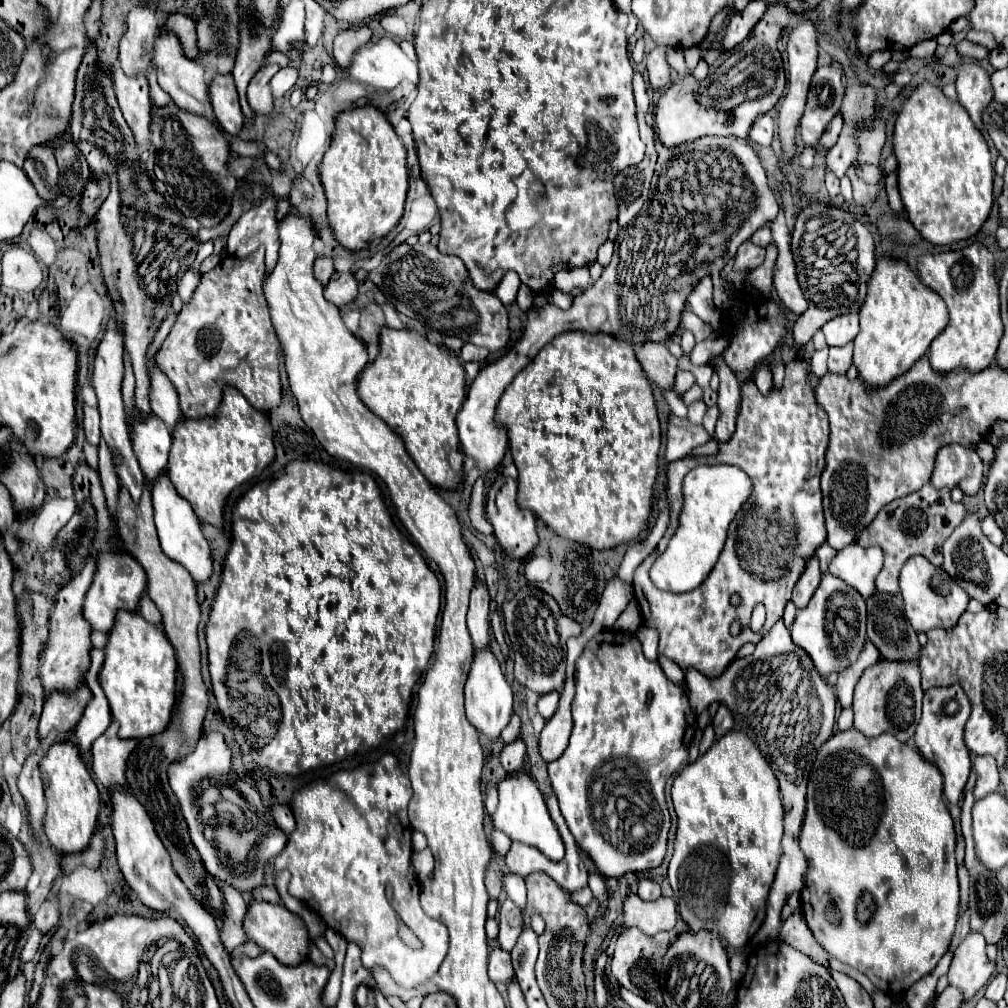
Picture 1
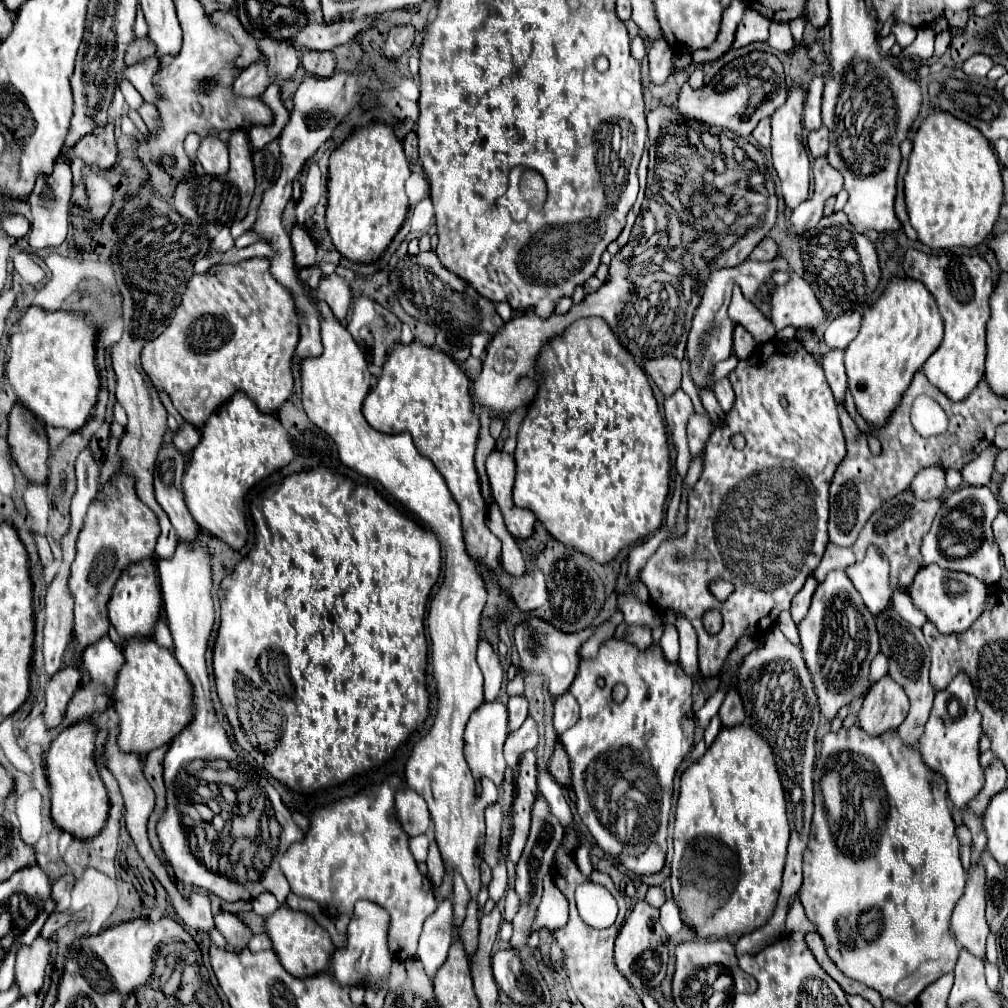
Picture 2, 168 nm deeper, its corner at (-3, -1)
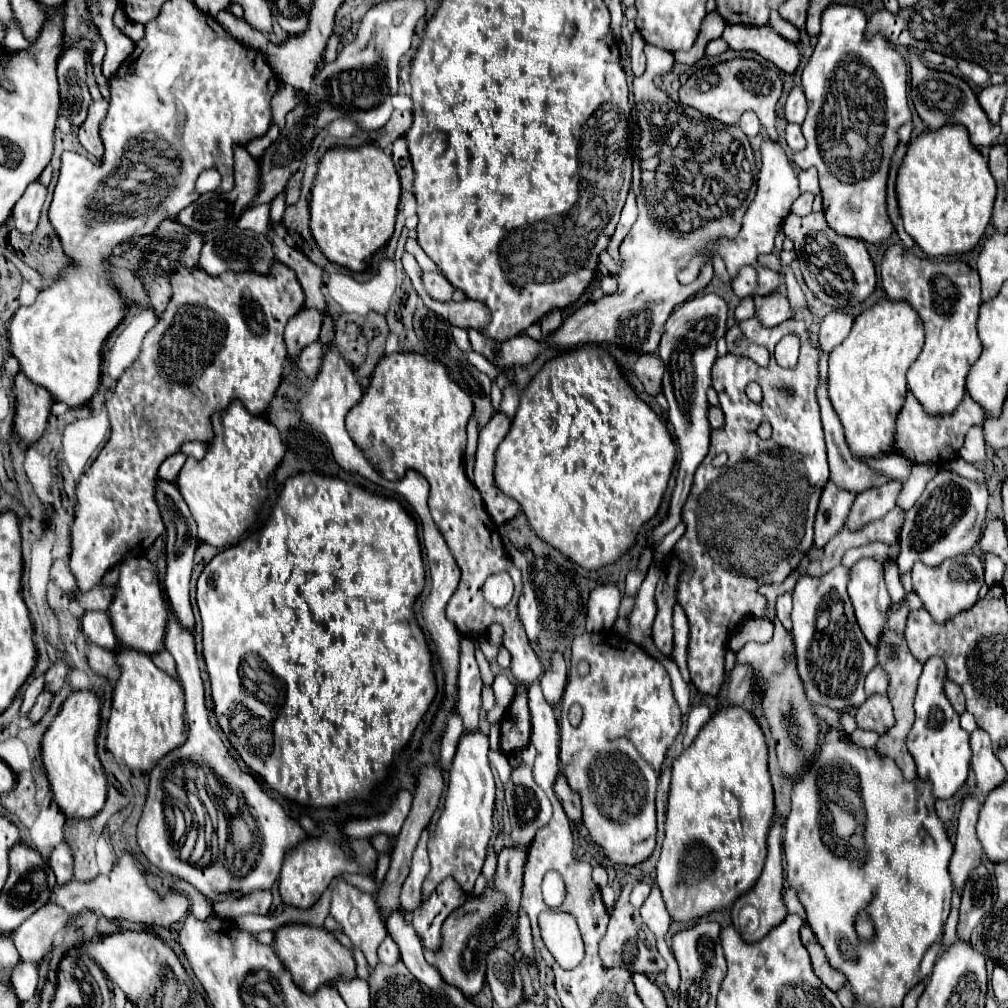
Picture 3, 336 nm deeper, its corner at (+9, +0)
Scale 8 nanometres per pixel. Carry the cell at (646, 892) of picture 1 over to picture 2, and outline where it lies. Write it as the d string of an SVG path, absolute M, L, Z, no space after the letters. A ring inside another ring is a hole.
M650 887L646 893L646 899L652 907L662 907L664 903L664 889L662 887Z

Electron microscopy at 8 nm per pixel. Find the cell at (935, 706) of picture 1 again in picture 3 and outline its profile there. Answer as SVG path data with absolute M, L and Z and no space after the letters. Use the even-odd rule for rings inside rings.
M930 658L924 664L914 700L916 720L906 738L908 752L912 754L918 768L918 776L932 782L936 798L952 798L964 786L968 778L968 764L972 758L970 734L962 730L960 716L954 712L944 692L946 678L946 666L942 658Z

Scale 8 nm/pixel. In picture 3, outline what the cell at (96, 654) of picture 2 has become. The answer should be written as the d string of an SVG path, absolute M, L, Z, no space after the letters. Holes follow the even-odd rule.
M84 612L82 634L90 644L100 646L108 652L114 652L118 646L116 636L112 634L112 624L108 622L108 614L104 612Z

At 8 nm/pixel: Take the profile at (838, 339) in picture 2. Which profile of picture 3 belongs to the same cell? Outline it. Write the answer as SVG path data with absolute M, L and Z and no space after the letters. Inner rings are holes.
M830 312L828 316L824 316L824 320L820 322L820 334L818 334L820 350L828 354L832 348L842 344L850 334L852 322L854 318L846 312Z

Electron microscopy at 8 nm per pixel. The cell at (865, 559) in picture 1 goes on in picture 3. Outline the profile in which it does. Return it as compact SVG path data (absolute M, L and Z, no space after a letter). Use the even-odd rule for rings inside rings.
M860 558L852 566L848 596L854 604L856 618L864 636L876 646L886 624L886 610L892 604L884 584L884 568L878 560Z

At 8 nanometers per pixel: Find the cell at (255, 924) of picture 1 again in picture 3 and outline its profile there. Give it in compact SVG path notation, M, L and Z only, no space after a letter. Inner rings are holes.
M286 924L274 932L274 944L272 944L276 956L284 964L284 968L292 974L292 980L296 986L300 986L304 992L314 994L318 986L334 982L340 974L346 972L346 976L356 976L356 966L352 952L344 948L332 932L310 926L310 924Z

